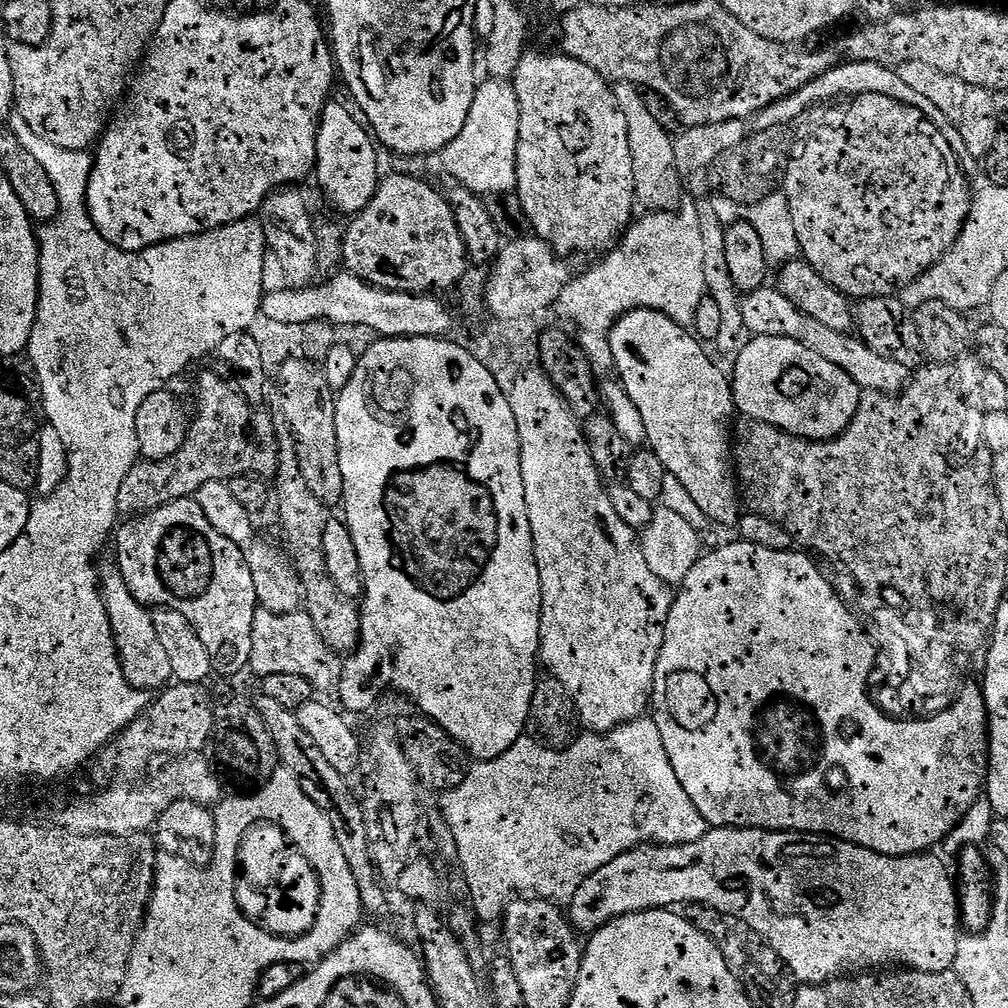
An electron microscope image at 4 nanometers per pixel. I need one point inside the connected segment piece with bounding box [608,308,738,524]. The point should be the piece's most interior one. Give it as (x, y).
(684, 401)

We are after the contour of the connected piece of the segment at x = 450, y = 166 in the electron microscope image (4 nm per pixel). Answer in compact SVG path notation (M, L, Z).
M488 78L486 79L484 86L480 89L475 89L474 95L471 97L468 105L468 115L465 116L463 124L460 126L460 133L455 136L449 144L445 144L442 149L442 155L444 155L444 168L461 184L464 188L469 188L469 193L480 194L476 192L509 192L509 194L516 191L516 151L518 150L518 142L520 141L520 99L516 97L516 94L511 83L505 82L500 78Z

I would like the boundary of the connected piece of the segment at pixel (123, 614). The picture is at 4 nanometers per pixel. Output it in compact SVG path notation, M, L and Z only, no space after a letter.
M109 566L98 576L101 585L101 596L104 608L107 610L108 624L111 626L113 640L116 644L116 653L120 659L120 668L129 684L139 690L155 690L165 687L172 679L172 667L162 642L158 641L155 633L151 613L147 607L140 605L130 594L125 580L119 569Z

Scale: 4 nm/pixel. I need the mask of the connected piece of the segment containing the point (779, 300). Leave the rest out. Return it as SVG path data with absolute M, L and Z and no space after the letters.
M775 287L766 288L756 294L761 294L761 296L756 296L753 300L741 299L739 301L743 324L751 335L794 338L796 342L800 342L807 349L814 350L828 362L838 365L842 371L853 377L861 389L896 394L905 387L910 376L907 365L898 363L896 360L882 358L881 355L866 348L859 339L834 333L812 316L802 313Z

